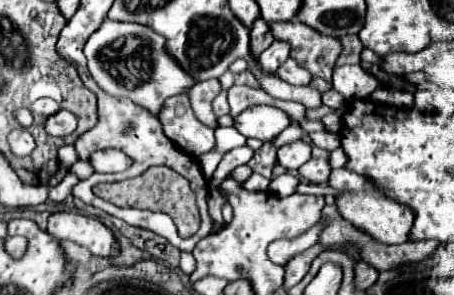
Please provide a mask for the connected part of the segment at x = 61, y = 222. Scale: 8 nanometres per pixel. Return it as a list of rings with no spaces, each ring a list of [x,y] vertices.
[[[51,214],[47,220],[47,232],[59,240],[71,240],[79,246],[85,246],[101,258],[113,258],[115,254],[119,254],[119,242],[113,236],[113,232],[99,220],[83,214]]]

